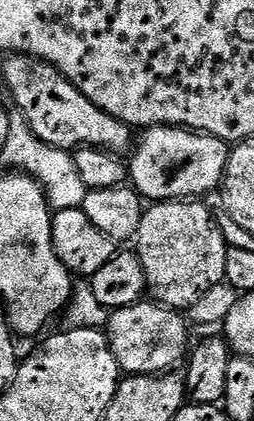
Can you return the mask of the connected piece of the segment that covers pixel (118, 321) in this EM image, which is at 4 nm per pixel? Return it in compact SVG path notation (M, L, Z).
M142 300L112 311L107 327L109 347L122 371L126 375L176 371L186 361L191 349L189 330L181 318L184 317L178 311L152 300Z

